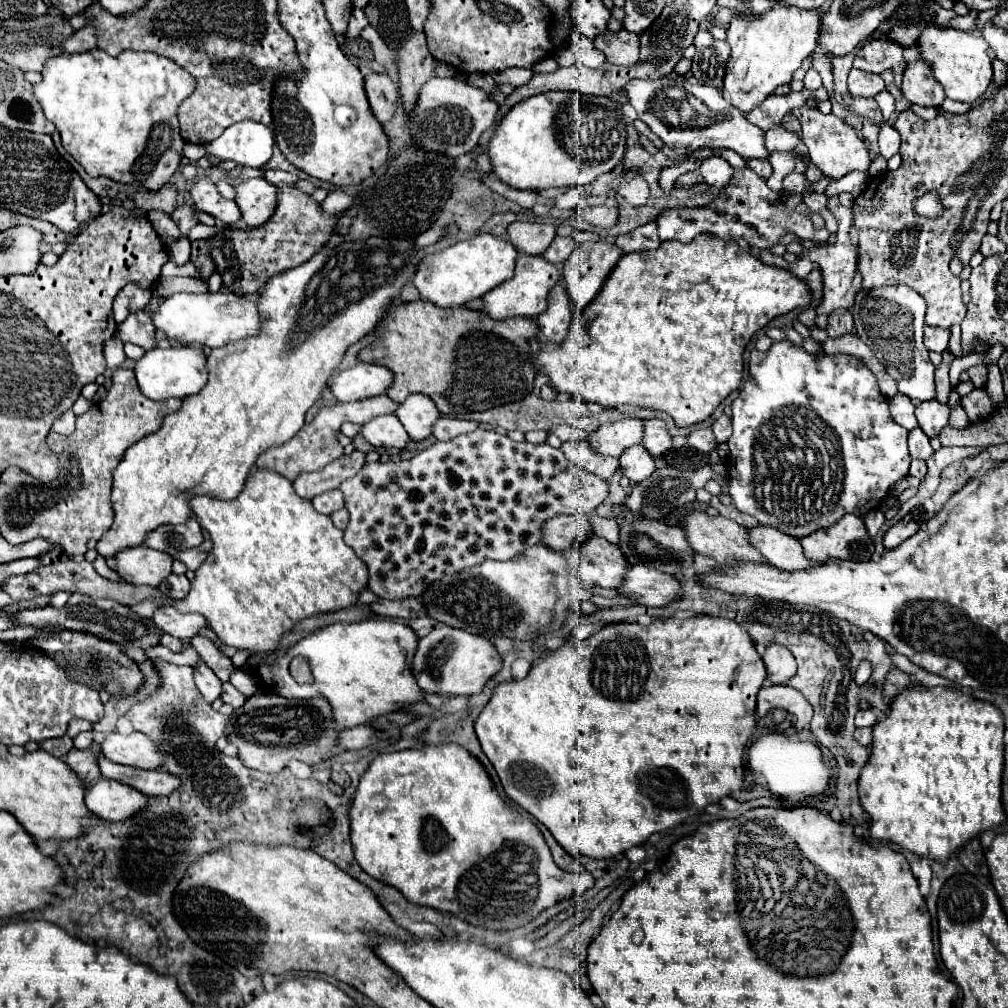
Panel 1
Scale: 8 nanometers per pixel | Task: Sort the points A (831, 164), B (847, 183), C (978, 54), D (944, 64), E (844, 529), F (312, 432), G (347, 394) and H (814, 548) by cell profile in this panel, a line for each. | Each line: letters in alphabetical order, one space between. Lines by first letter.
A
B
C D
E H
F
G

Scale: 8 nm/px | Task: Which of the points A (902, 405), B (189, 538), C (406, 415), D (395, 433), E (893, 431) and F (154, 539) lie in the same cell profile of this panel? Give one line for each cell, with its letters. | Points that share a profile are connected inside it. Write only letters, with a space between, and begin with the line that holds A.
A
B F
C
D
E

